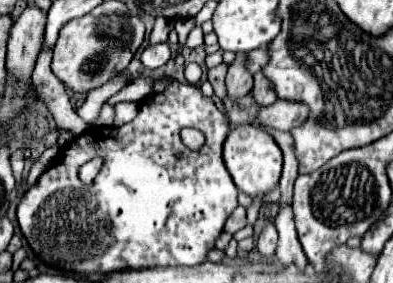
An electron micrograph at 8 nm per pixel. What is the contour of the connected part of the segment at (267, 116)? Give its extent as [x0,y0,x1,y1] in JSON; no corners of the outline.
[258,100,308,130]

